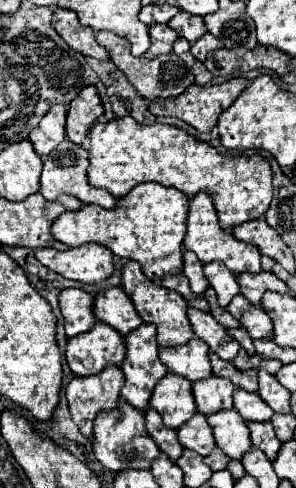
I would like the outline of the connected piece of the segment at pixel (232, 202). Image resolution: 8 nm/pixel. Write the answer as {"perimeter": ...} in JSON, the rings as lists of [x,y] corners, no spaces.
{"perimeter":[[[132,116],[96,122],[90,128],[88,180],[96,188],[108,190],[114,198],[126,196],[138,182],[158,182],[188,196],[200,190],[212,196],[222,228],[260,218],[272,200],[272,170],[260,156],[220,154],[214,146],[196,140],[186,130],[168,124],[138,124]]]}

